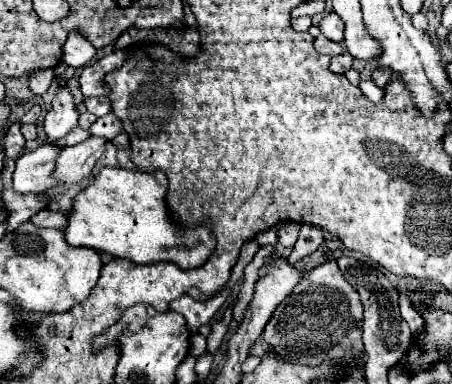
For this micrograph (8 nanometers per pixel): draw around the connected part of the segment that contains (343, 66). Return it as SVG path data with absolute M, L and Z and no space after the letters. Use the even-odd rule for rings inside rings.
M340 53L330 59L330 71L334 73L346 73L352 67L352 55L350 53Z

